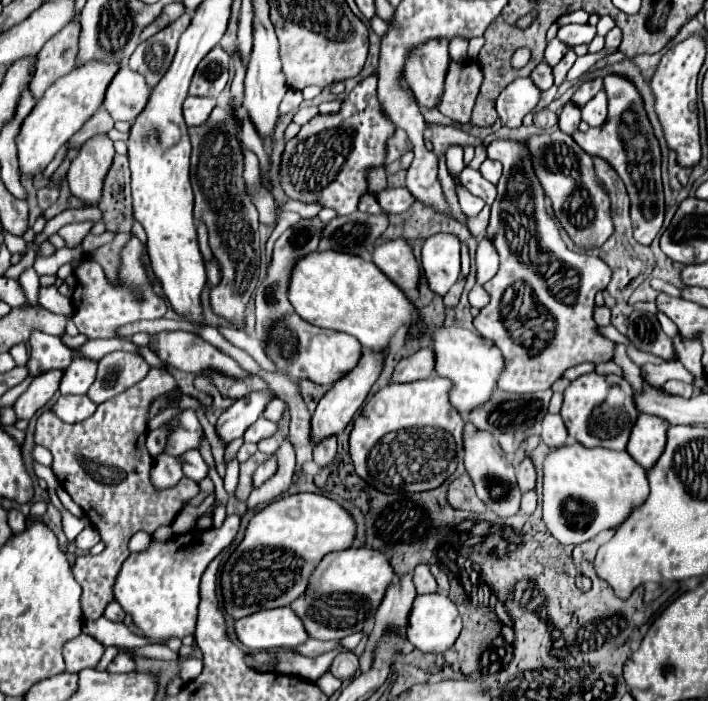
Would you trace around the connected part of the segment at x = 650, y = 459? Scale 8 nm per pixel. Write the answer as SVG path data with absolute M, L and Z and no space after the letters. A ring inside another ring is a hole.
M639 414L637 422L631 430L627 452L645 470L651 470L655 466L655 462L659 460L661 452L665 450L667 428L669 428L669 424L663 418L653 418L649 414Z

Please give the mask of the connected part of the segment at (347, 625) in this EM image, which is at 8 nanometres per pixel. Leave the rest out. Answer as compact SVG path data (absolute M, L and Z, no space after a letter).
M349 548L341 552L327 554L313 578L309 580L309 590L291 604L293 612L303 620L305 630L317 640L341 640L363 628L371 628L373 616L385 596L387 586L393 582L393 568L385 554L369 548Z

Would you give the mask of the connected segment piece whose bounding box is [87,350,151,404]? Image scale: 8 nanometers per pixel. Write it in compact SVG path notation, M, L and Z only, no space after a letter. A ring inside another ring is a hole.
M111 352L99 360L97 378L91 384L87 396L95 402L107 402L117 394L129 390L137 382L141 382L151 366L137 354L131 352Z

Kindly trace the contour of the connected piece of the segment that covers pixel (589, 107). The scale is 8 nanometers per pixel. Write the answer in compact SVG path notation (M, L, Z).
M601 90L593 100L589 100L581 108L581 114L589 126L601 126L607 118L607 94L605 94L605 90Z

